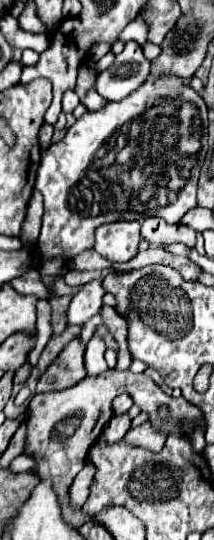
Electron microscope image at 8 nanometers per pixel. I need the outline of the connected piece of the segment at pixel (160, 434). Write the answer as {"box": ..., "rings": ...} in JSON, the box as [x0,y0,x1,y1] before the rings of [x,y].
{"box":[125,422,165,452],"rings":[[[143,422],[135,428],[131,428],[125,436],[125,440],[129,444],[135,444],[135,446],[141,446],[141,448],[147,448],[151,452],[159,452],[165,444],[165,430],[155,430],[155,426],[151,422]]]}

